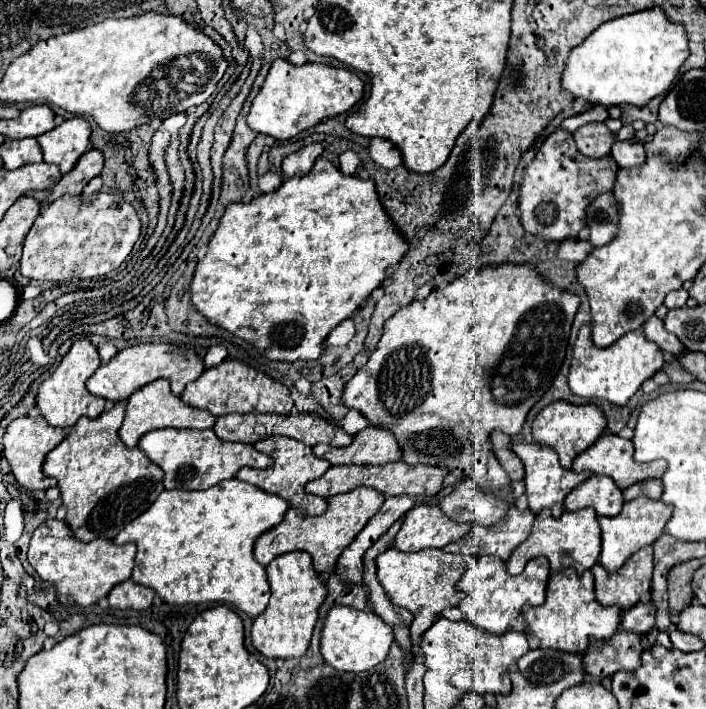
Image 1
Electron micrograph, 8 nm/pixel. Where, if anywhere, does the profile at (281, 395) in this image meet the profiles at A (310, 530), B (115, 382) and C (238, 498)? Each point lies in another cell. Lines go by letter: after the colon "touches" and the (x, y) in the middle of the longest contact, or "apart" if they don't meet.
A: apart
B: touches (191, 382)
C: apart

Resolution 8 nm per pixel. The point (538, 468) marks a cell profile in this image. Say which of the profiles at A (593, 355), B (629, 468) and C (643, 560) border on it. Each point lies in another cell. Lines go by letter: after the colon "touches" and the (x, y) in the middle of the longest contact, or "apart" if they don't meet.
A: apart
B: touches (580, 472)
C: apart

